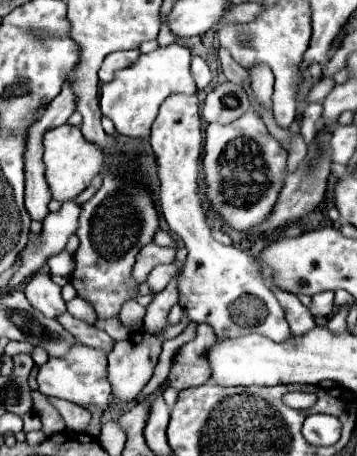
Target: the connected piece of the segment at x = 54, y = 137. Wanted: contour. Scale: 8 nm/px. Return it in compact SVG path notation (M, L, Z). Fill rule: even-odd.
M62 125L62 127L56 127L56 129L50 129L44 139L42 139L42 145L44 145L44 165L46 165L46 183L50 187L50 193L52 193L52 199L56 201L68 201L68 199L74 199L78 193L82 193L90 181L98 175L98 171L104 167L102 165L102 151L94 145L90 145L78 127L72 127L72 125Z

